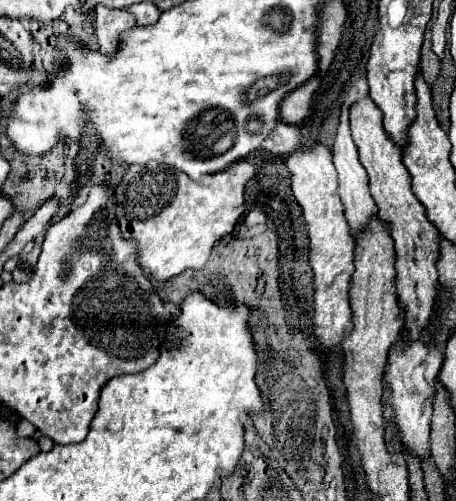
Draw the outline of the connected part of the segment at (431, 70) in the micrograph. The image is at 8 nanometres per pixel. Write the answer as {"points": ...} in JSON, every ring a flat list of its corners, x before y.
{"points":[[428,27,428,37,424,39,422,45,422,59,420,59,420,71,424,81,432,87,438,73,440,73,440,59,436,57,436,53,432,51,432,43,430,43,430,27]]}

